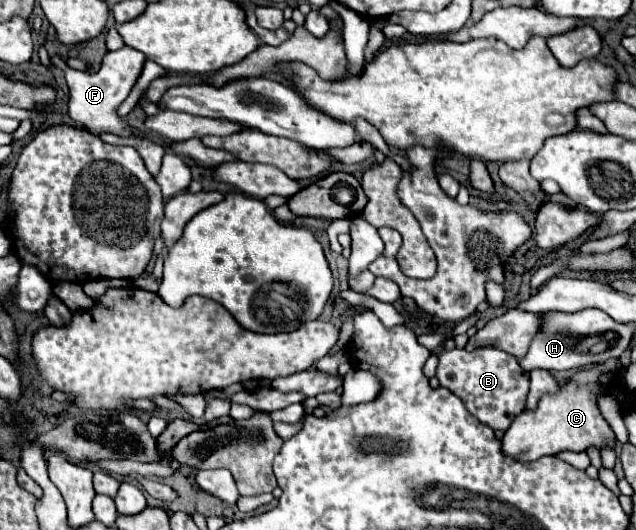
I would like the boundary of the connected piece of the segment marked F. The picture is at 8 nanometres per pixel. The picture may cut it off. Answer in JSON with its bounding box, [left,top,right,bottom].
[54,47,146,135]

